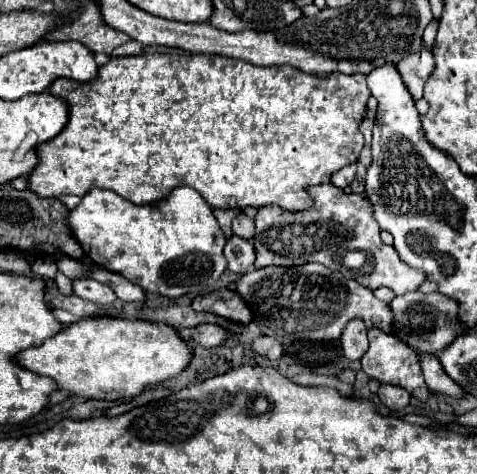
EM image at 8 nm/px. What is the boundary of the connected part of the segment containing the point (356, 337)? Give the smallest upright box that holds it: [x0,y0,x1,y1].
[340,319,368,359]

